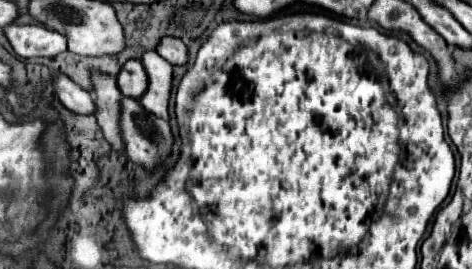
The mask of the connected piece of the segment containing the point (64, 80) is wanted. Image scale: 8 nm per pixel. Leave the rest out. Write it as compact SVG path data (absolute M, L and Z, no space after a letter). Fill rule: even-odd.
M53 72L53 88L59 102L77 114L93 114L93 100L87 90L69 80L63 72Z

